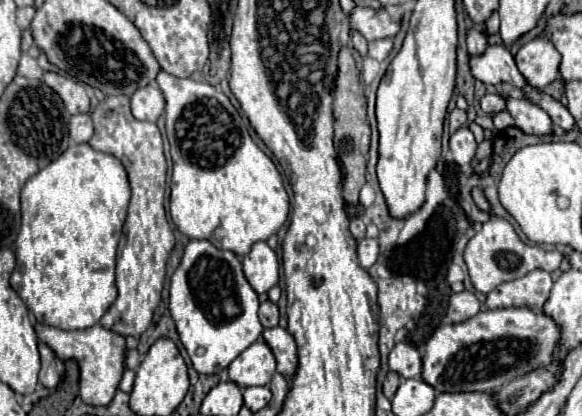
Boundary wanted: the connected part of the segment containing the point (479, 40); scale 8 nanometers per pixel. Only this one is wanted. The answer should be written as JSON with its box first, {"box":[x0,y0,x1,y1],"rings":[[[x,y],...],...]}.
{"box":[466,29,486,53],"rings":[[[470,29],[466,35],[466,43],[468,53],[482,53],[482,49],[486,49],[486,35],[478,29]]]}

